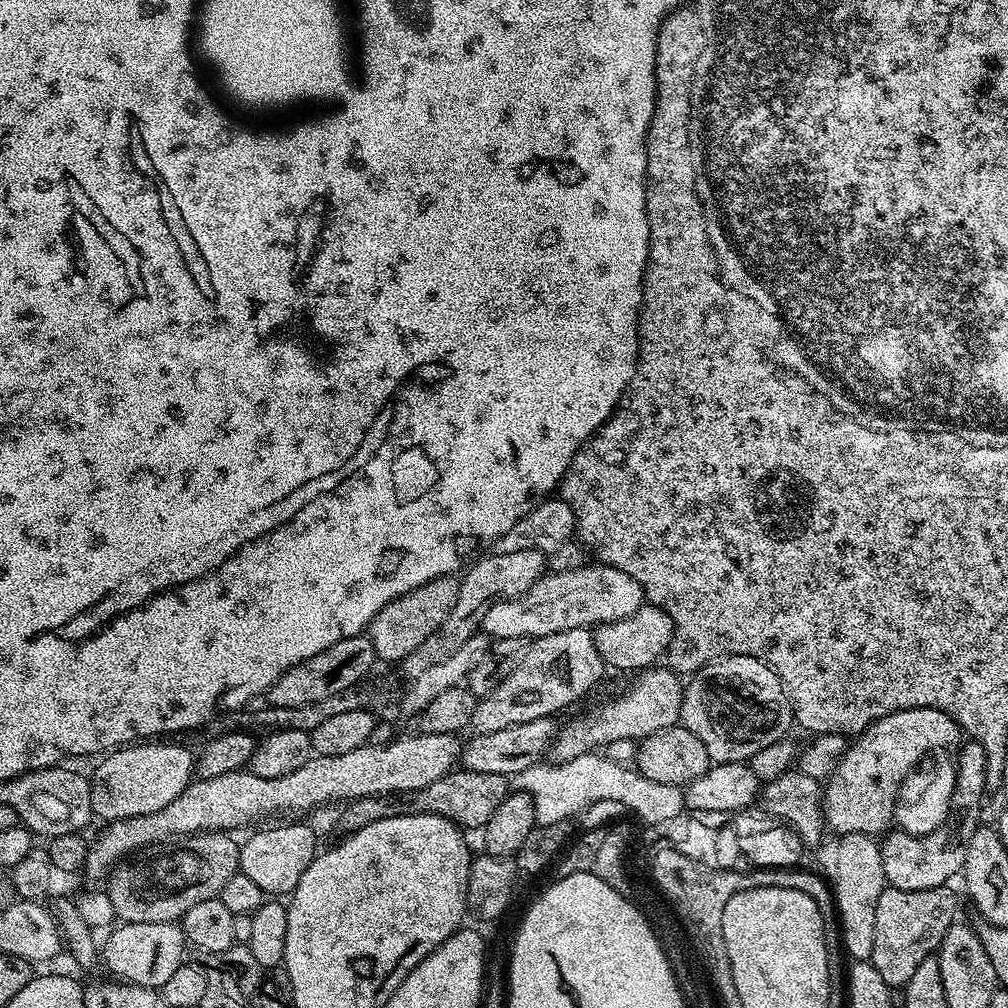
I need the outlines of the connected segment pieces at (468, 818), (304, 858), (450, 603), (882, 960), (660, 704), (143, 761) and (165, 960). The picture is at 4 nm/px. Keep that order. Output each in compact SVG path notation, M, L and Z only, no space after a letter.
M453 770L448 772L438 782L430 782L428 788L414 790L408 794L393 794L390 796L367 796L358 798L343 805L344 813L340 816L340 824L345 833L351 834L362 830L362 826L370 826L370 822L378 822L382 818L395 816L441 816L461 829L483 829L486 822L494 815L494 810L502 806L510 791L509 777L502 774L478 774Z
M280 824L277 828L264 828L256 832L248 841L240 844L240 870L246 878L258 885L265 894L272 898L287 897L298 886L302 874L310 866L310 862L318 855L316 848L316 832L308 824Z
M455 575L439 576L402 594L394 602L382 606L382 610L378 610L378 614L366 629L366 635L372 640L376 651L377 661L399 662L422 642L426 642L426 638L430 638L430 634L434 634L434 630L438 630L438 626L446 622L446 614L454 610L454 602L458 602L459 589L460 582Z
M888 886L878 898L870 962L889 988L903 988L921 962L939 949L946 930L957 919L956 896L950 889L945 886L934 890L898 890Z
M653 666L641 671L633 680L636 681L621 696L616 696L613 700L606 701L601 708L570 721L565 728L563 725L552 741L551 755L556 755L553 757L560 762L573 760L587 752L603 749L604 745L617 741L618 738L639 742L680 724L684 684L677 673L667 666Z
M133 742L109 751L104 760L93 772L90 772L90 802L93 817L101 821L134 818L138 814L154 814L154 810L162 810L186 790L186 786L194 779L194 752L183 748L180 744L160 744L164 742Z
M134 922L133 924L121 923L119 927L113 927L107 933L109 936L102 940L103 967L108 967L112 971L109 973L115 979L137 984L143 988L159 990L174 975L174 970L178 970L178 966L185 964L186 941L184 929L179 923Z

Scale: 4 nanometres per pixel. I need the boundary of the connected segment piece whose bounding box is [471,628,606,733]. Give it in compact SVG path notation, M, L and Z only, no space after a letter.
M575 628L562 630L558 634L535 637L525 647L524 654L514 666L512 673L497 682L494 690L490 690L490 694L477 699L471 727L476 728L477 733L493 732L506 730L506 726L519 726L522 722L534 722L534 718L555 717L556 712L578 703L603 678L604 672L606 673L606 666L598 654L598 646L589 629Z

